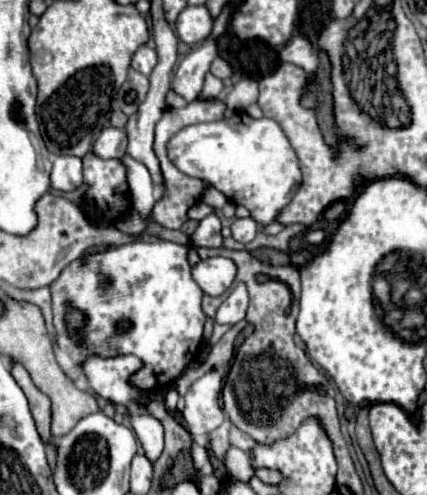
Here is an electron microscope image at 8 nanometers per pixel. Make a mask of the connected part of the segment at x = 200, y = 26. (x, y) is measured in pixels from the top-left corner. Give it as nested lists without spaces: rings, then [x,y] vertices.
[[[187,5],[175,21],[175,31],[179,39],[187,45],[197,45],[205,41],[211,27],[213,27],[213,17],[205,5]]]

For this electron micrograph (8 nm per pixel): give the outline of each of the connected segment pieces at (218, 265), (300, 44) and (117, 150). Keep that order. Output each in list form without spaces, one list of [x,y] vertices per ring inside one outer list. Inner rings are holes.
[[[211,257],[211,259],[201,259],[197,265],[193,265],[191,275],[203,293],[221,295],[233,283],[237,267],[227,257]]]
[[[293,35],[287,41],[287,45],[279,51],[279,60],[301,65],[307,73],[315,73],[317,71],[317,63],[319,63],[315,47],[301,35]]]
[[[107,127],[95,141],[95,155],[103,159],[121,159],[127,153],[127,135],[123,129]]]

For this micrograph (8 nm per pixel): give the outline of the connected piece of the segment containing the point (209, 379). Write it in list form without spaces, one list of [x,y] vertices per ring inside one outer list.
[[[209,371],[209,373],[205,373],[203,377],[199,377],[199,379],[189,387],[189,391],[185,393],[185,407],[182,412],[185,422],[200,421],[194,419],[202,419],[201,421],[210,421],[210,428],[219,427],[224,420],[224,412],[223,409],[220,409],[221,403],[219,403],[221,387],[223,387],[223,381],[221,381],[221,375],[219,375],[217,371]]]

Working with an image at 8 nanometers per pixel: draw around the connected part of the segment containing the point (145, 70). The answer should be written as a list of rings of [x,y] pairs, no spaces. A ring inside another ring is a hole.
[[[141,45],[133,53],[133,59],[131,59],[131,67],[143,75],[149,75],[153,71],[155,63],[157,63],[157,53],[153,49],[149,49],[147,45]]]

